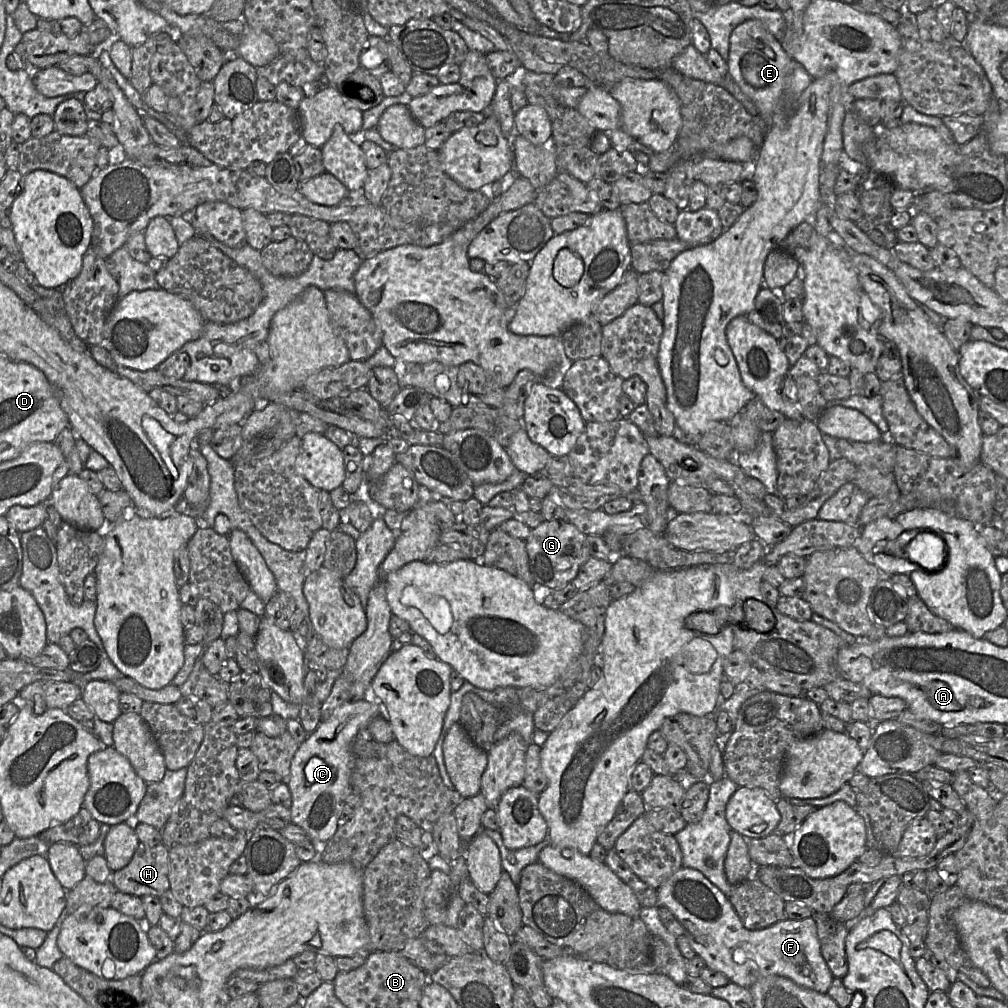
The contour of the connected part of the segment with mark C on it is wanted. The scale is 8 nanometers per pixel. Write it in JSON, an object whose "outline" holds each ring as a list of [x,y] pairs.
{"outline":[[[364,698],[353,699],[338,706],[317,728],[299,744],[290,766],[286,784],[290,790],[291,823],[303,828],[309,839],[317,845],[329,841],[339,827],[339,815],[348,788],[354,756],[351,744],[359,732],[366,730],[369,723],[381,715],[377,703]]]}

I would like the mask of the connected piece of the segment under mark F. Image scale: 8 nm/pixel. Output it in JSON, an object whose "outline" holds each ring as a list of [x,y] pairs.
{"outline":[[[681,867],[664,881],[658,891],[659,907],[666,906],[682,924],[684,935],[707,967],[725,974],[730,982],[750,988],[757,980],[777,975],[791,979],[799,986],[827,993],[834,979],[821,953],[817,925],[813,917],[803,920],[782,920],[761,930],[746,929],[728,897],[700,871]]]}

